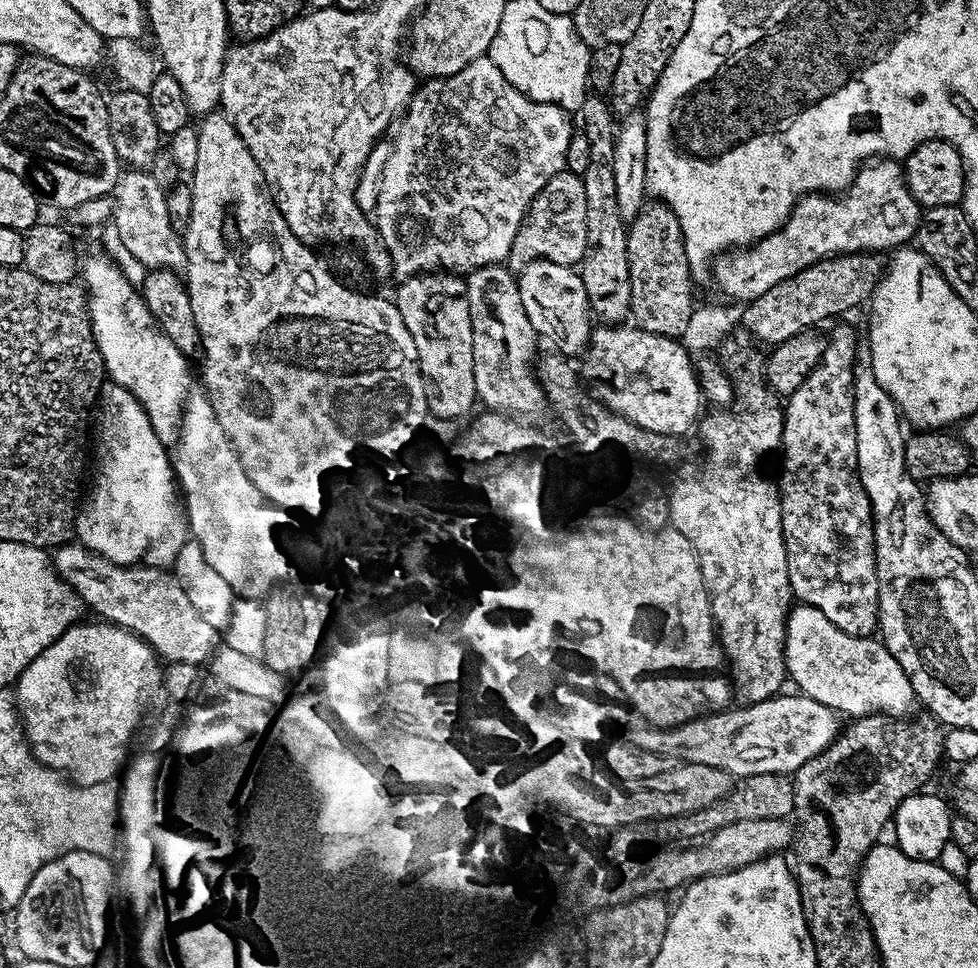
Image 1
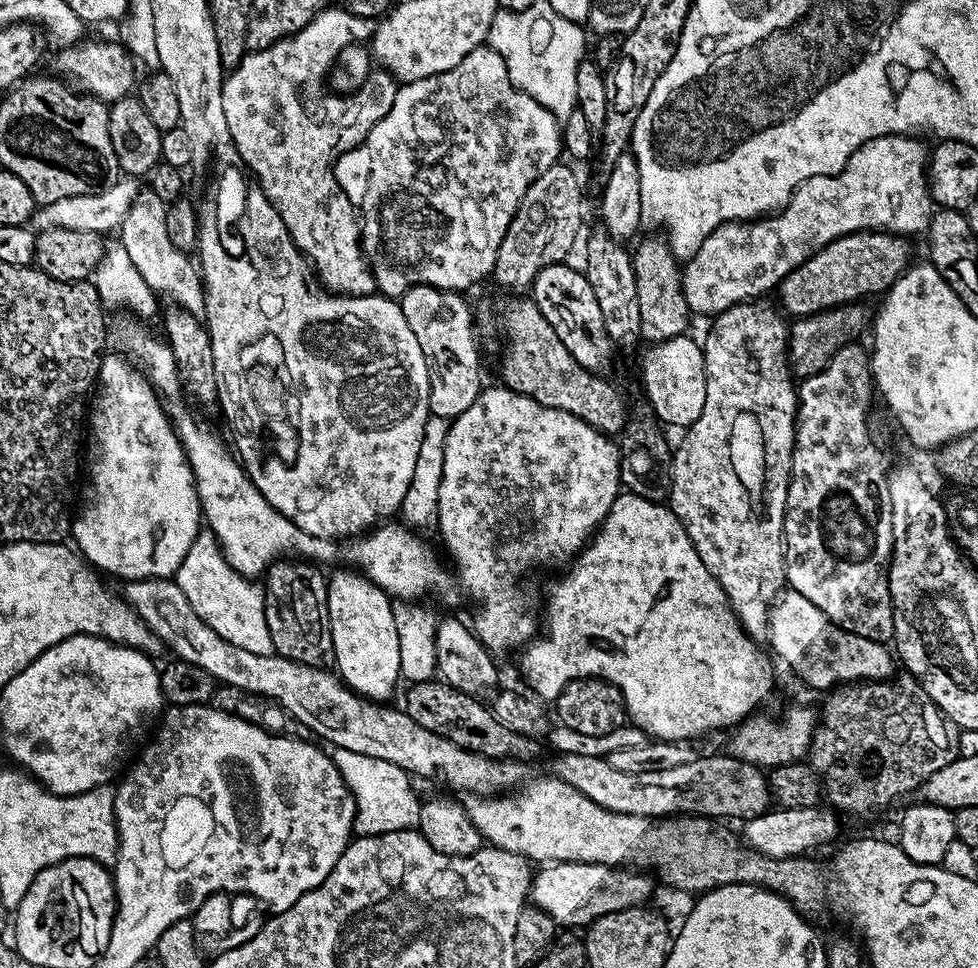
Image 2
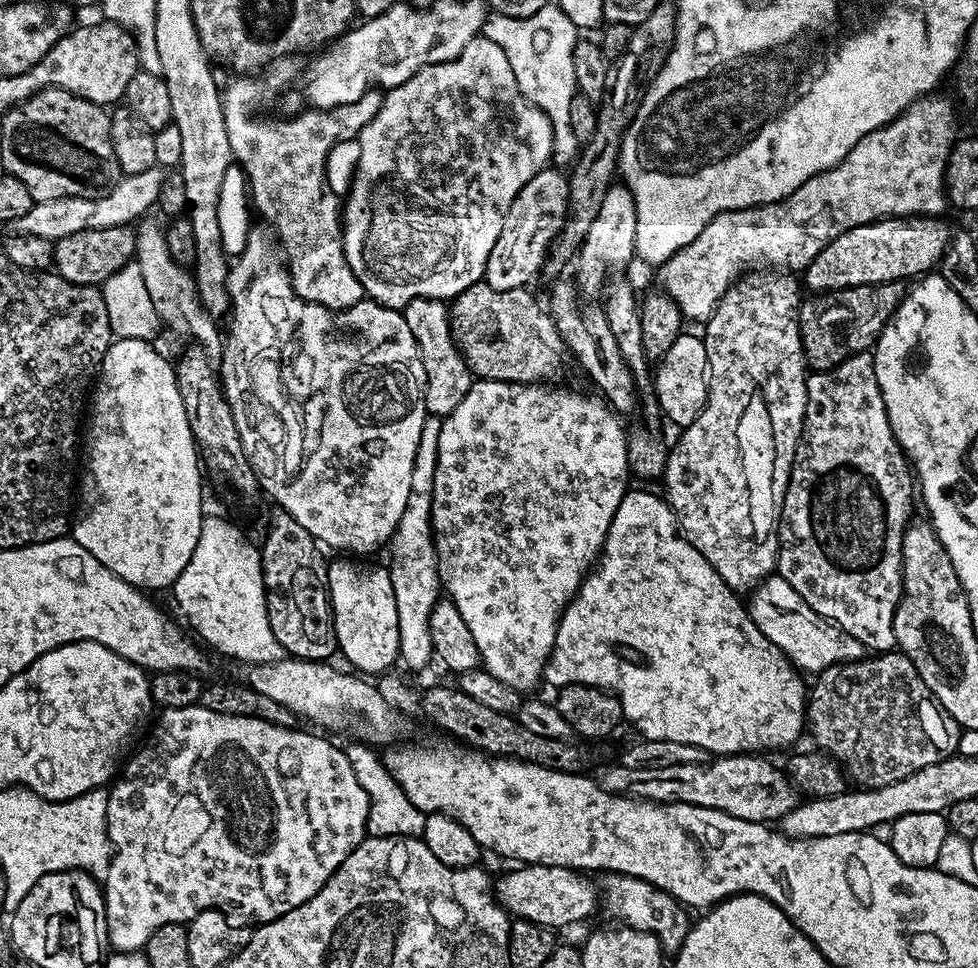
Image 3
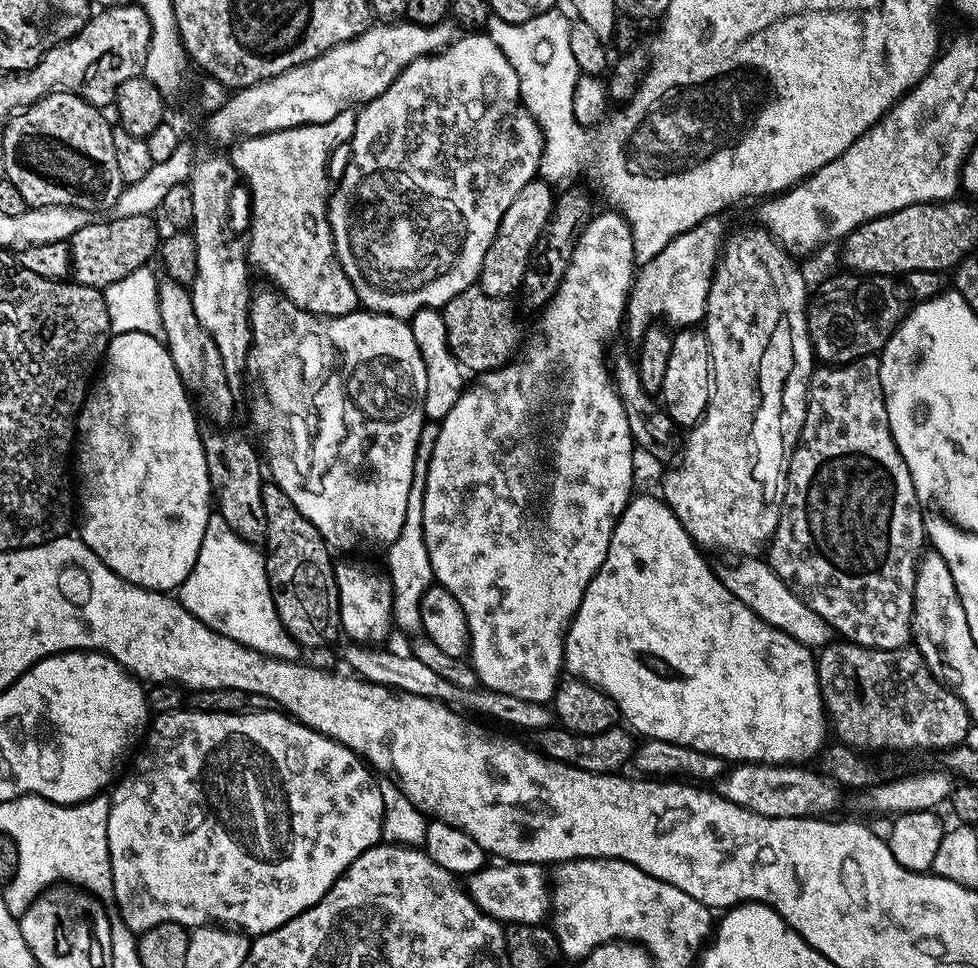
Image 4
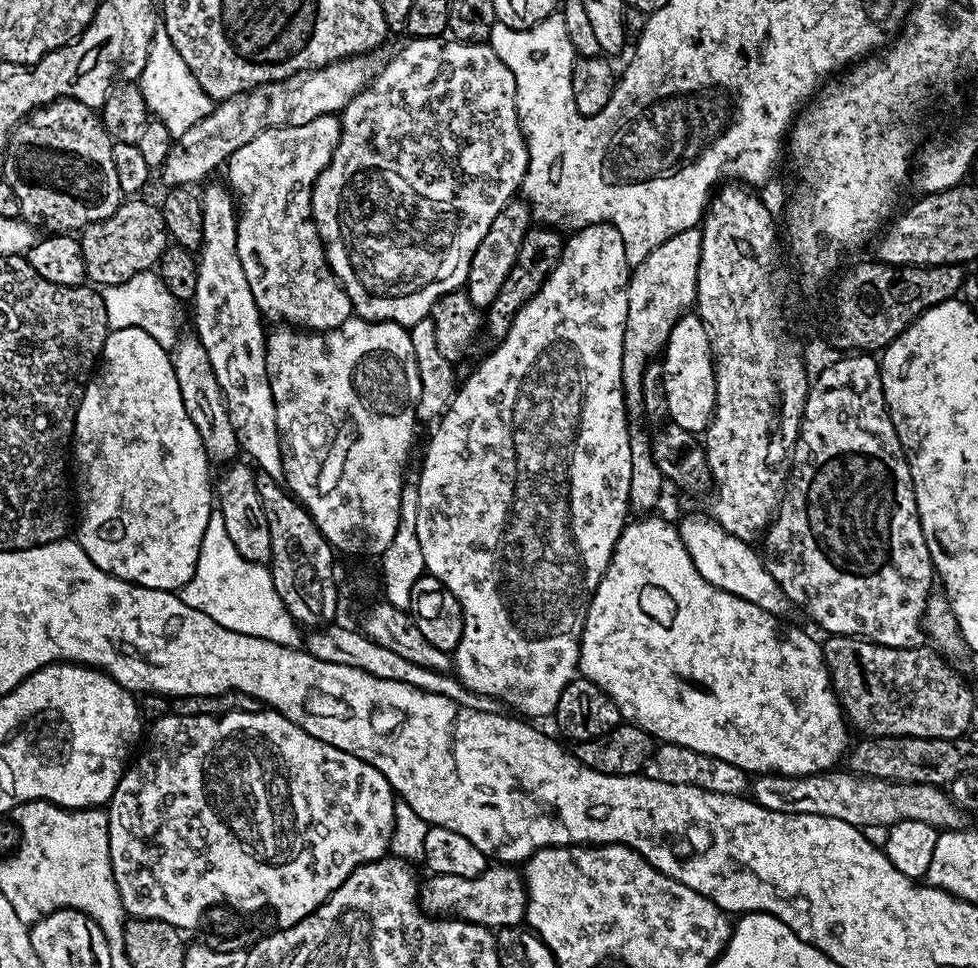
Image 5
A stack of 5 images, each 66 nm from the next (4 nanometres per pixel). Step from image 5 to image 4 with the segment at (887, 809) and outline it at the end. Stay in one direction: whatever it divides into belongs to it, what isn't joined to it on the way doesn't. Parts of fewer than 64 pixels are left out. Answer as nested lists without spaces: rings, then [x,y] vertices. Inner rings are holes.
[[[737,763],[725,771],[719,784],[719,795],[766,818],[820,818],[825,814],[832,814],[839,806],[842,795],[841,789],[827,776],[814,770],[811,772],[808,766],[790,764]]]

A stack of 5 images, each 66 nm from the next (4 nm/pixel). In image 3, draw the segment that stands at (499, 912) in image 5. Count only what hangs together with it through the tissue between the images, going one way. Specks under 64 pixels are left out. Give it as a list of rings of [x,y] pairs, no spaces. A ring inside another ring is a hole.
[[[525,864],[516,866],[513,872],[505,874],[494,884],[494,895],[501,908],[513,917],[529,920],[544,928],[561,930],[567,924],[584,920],[598,908],[598,888],[591,884],[585,873],[575,868],[546,866],[545,864]]]

